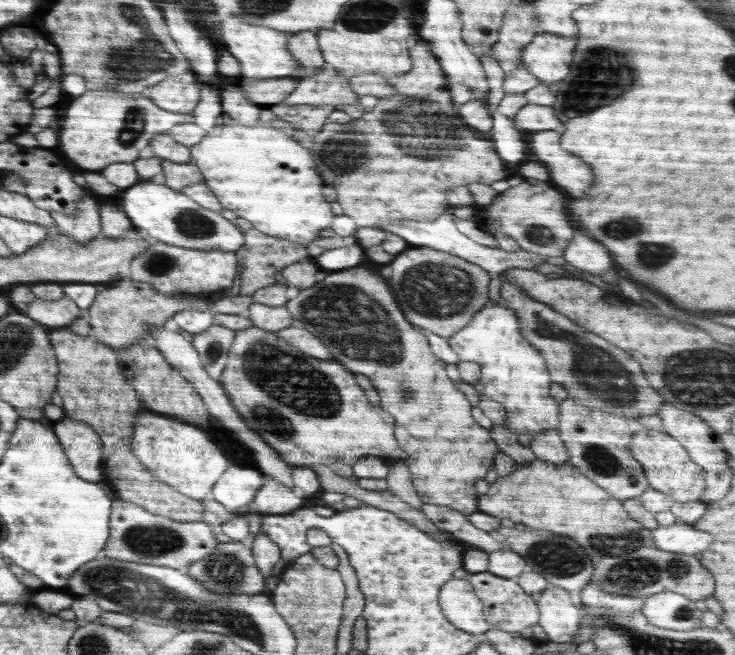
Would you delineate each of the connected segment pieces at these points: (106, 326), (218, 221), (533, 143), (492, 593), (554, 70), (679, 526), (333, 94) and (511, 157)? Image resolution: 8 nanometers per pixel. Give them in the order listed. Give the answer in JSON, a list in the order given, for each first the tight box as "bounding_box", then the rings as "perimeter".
[{"bounding_box":[85,279,214,352],"perimeter":[[[121,279],[116,286],[105,288],[95,296],[93,303],[85,310],[85,317],[91,324],[89,336],[118,352],[122,347],[136,341],[151,340],[149,328],[167,327],[171,316],[177,312],[182,312],[187,308],[209,310],[211,301],[214,300],[168,296],[166,293],[156,291],[151,284]]]},{"bounding_box":[119,180,244,253],"perimeter":[[[141,180],[124,190],[119,205],[136,228],[174,247],[236,253],[244,246],[244,233],[221,213],[200,206],[182,191],[174,191],[164,184]]]},{"bounding_box":[528,132,594,198],"perimeter":[[[536,132],[530,136],[530,154],[528,158],[540,160],[548,166],[550,178],[564,188],[574,198],[586,196],[586,190],[592,188],[594,174],[592,168],[560,148],[560,132]]]},{"bounding_box":[467,570,540,635],"perimeter":[[[487,570],[479,573],[469,573],[467,578],[474,593],[482,602],[484,617],[492,628],[516,635],[520,634],[525,628],[538,624],[540,609],[538,609],[536,599],[528,593],[524,593],[515,579],[496,576]]]},{"bounding_box":[522,32,574,84],"perimeter":[[[544,32],[536,34],[534,40],[524,47],[522,58],[536,78],[542,76],[544,84],[552,84],[560,82],[568,74],[574,56],[574,46],[574,38]]]},{"bounding_box":[652,522,712,555],"perimeter":[[[676,522],[670,526],[657,526],[652,531],[654,544],[663,551],[694,555],[703,553],[710,544],[712,536],[691,523]]]},{"bounding_box":[284,70,356,106],"perimeter":[[[320,70],[312,76],[314,82],[298,82],[296,90],[284,100],[288,106],[296,104],[356,104],[356,94],[348,86],[348,78],[332,72],[332,70]]]},{"bounding_box":[490,112,526,170],"perimeter":[[[494,112],[494,128],[490,130],[490,140],[494,142],[494,150],[498,156],[508,164],[508,168],[516,170],[526,160],[526,134],[516,128],[516,124],[502,116],[500,112]]]}]

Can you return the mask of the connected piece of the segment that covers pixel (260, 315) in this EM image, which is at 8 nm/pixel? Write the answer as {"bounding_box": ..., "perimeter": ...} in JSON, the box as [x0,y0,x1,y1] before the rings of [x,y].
{"bounding_box":[246,302,296,333],"perimeter":[[[253,302],[252,306],[248,307],[246,317],[252,321],[254,327],[275,333],[291,327],[296,322],[285,305],[273,307]]]}

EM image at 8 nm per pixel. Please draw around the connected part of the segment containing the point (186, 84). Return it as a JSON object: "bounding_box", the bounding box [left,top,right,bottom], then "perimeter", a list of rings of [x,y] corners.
{"bounding_box":[146,78,200,114],"perimeter":[[[165,78],[160,84],[146,88],[146,96],[161,110],[170,113],[192,114],[200,100],[200,88],[189,80]]]}

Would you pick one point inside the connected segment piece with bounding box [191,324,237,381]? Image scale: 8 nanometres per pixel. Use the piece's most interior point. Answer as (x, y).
(213, 344)

